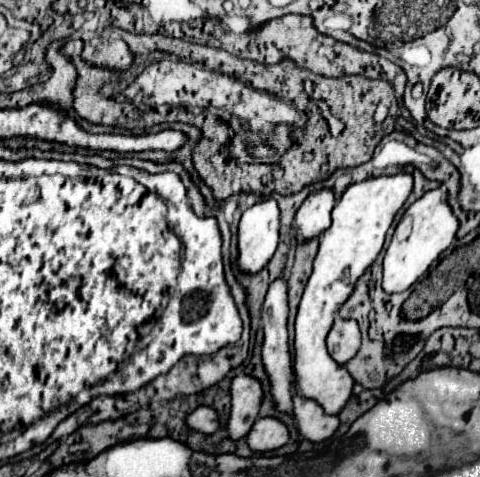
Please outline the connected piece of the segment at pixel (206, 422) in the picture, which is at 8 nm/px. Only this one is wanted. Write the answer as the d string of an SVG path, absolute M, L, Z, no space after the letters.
M197 407L189 417L187 417L187 425L199 433L211 435L219 429L219 417L211 407Z

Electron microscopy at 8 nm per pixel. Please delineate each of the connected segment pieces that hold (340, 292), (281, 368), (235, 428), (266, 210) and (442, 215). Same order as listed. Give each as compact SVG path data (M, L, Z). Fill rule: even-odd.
M397 173L389 177L371 177L359 183L351 183L333 209L331 227L319 237L319 253L313 263L313 273L305 287L297 319L295 319L295 377L303 397L317 401L327 415L339 415L349 397L353 395L353 377L339 365L325 347L325 337L331 329L331 321L337 309L351 295L355 281L377 259L385 233L393 223L395 213L403 207L413 189L413 177L409 173Z
M277 279L271 283L265 303L263 303L263 349L261 349L261 359L265 373L269 375L269 391L275 409L283 413L293 411L293 371L291 371L291 355L289 355L289 345L287 345L287 283L285 279Z
M235 375L231 379L231 413L227 421L229 439L239 441L251 429L261 405L261 385L249 375Z
M275 199L245 209L239 221L237 241L239 269L247 275L259 273L271 261L279 243L279 207Z
M443 189L427 191L421 199L417 199L405 211L387 247L387 253L383 259L383 291L401 293L409 289L431 267L431 263L451 245L457 233L457 227L459 227L459 221L451 213L451 207L447 205Z

